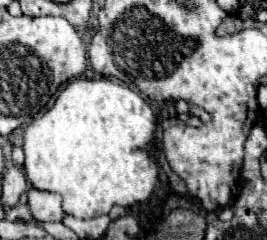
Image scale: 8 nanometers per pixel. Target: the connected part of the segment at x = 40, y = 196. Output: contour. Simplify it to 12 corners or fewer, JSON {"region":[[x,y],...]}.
{"region":[[30,188],[36,222],[62,222],[60,194]]}

